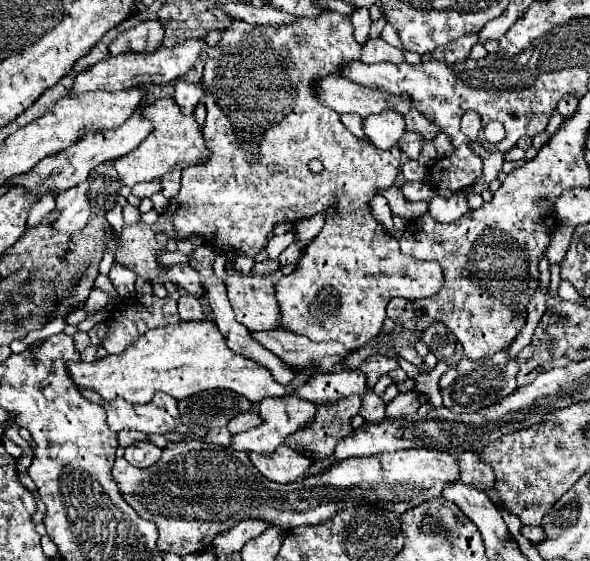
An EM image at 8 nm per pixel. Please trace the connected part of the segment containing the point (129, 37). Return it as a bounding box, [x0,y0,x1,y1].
[110,19,164,55]

